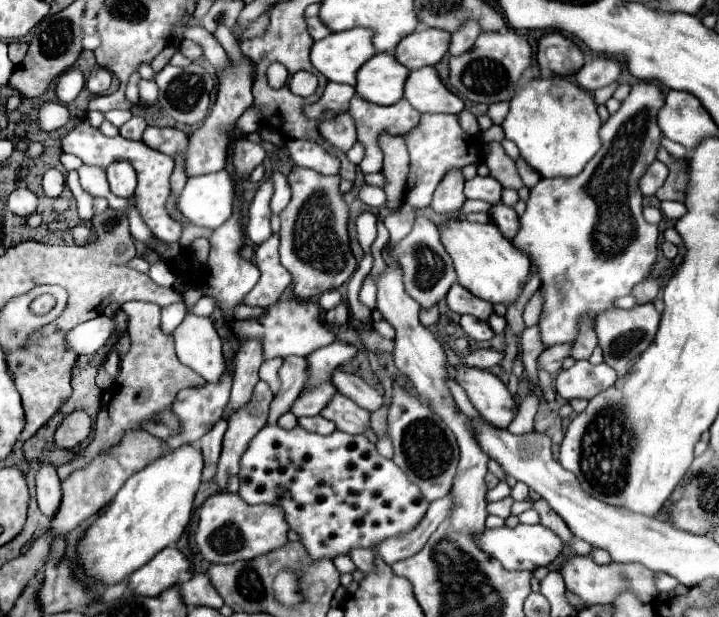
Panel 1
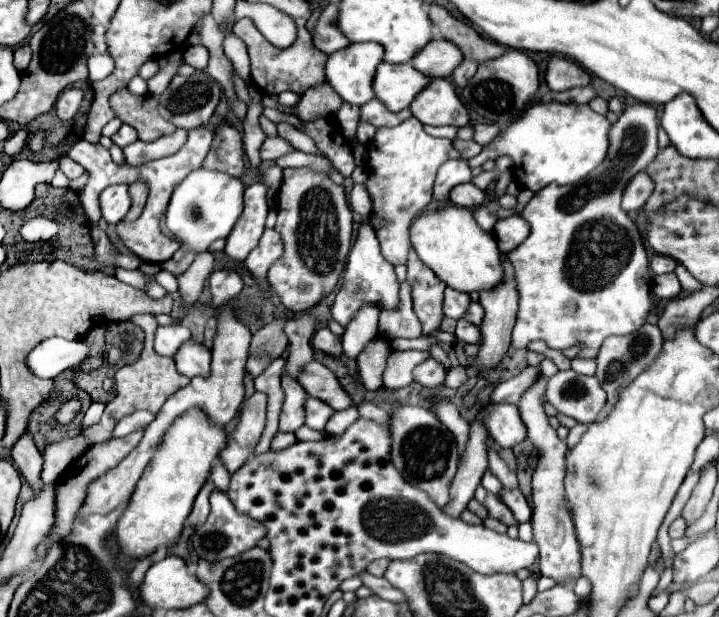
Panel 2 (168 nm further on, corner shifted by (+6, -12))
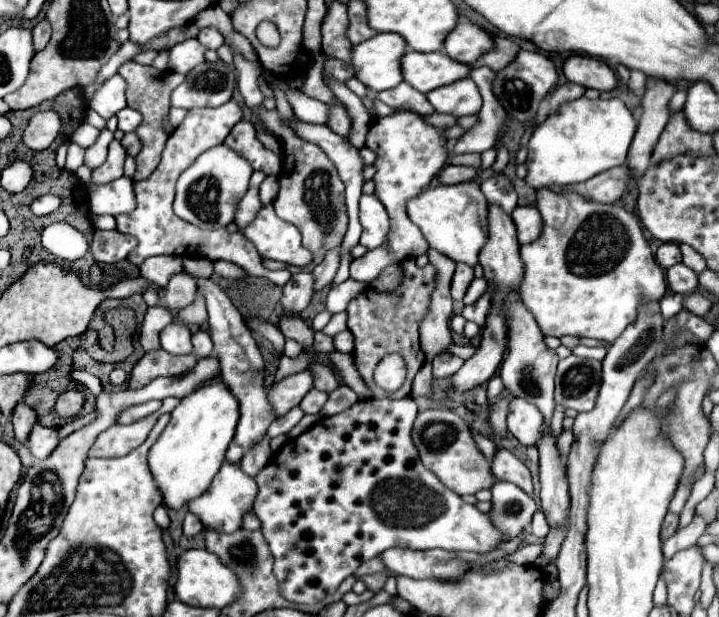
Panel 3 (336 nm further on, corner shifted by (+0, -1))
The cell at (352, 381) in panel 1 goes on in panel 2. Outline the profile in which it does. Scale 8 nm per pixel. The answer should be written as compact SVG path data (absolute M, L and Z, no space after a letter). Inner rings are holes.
M311 360L307 368L297 374L297 380L309 396L319 398L321 402L329 404L333 410L345 410L353 406L349 394L341 388L335 374L317 360Z

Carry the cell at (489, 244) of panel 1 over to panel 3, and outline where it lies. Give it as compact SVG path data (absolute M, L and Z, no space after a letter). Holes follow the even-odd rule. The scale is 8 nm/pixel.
M477 181L427 187L419 197L407 203L407 215L421 229L429 247L447 255L455 263L465 263L469 267L477 265L477 253L489 239L487 213L487 201Z

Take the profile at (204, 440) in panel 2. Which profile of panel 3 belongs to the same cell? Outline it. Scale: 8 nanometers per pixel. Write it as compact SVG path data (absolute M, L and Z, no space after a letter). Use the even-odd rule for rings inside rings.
M211 383L183 397L171 413L171 421L149 451L149 471L163 497L163 507L179 511L211 485L235 435L239 403L225 383Z

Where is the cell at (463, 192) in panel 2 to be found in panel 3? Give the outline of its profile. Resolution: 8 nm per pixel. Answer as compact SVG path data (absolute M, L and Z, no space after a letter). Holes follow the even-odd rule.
M445 165L445 169L439 173L439 179L445 185L463 183L463 181L475 181L477 179L477 169L463 167L463 165Z

